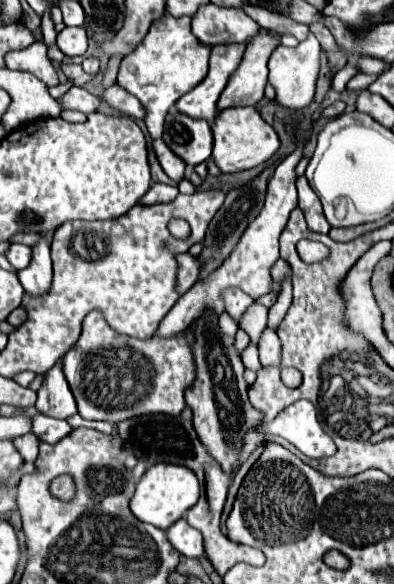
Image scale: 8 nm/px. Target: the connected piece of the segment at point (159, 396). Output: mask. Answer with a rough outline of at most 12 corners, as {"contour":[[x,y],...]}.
{"contour":[[98,310],[64,356],[84,420],[180,416],[194,326],[118,334]]}

